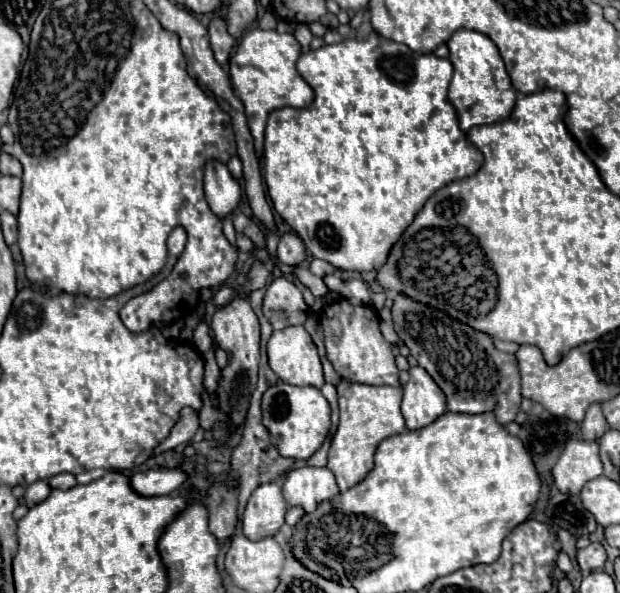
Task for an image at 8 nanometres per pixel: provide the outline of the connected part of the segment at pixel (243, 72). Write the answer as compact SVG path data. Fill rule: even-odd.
M252 29L244 33L230 57L230 79L234 85L234 95L244 103L258 159L262 159L262 141L268 113L282 107L308 107L314 99L310 85L296 71L298 57L300 43L294 39L294 35L264 29Z

